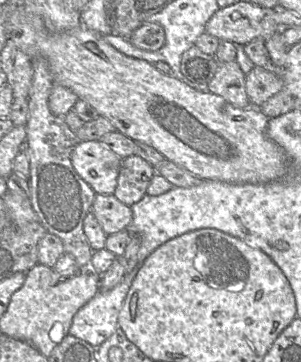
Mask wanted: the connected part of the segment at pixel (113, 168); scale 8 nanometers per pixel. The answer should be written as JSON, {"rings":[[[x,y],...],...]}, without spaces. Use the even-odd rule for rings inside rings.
{"rings":[[[80,141],[71,153],[76,173],[96,194],[102,195],[114,193],[121,160],[100,141]]]}

